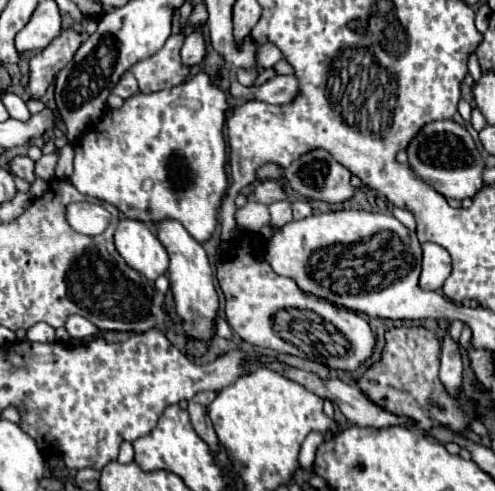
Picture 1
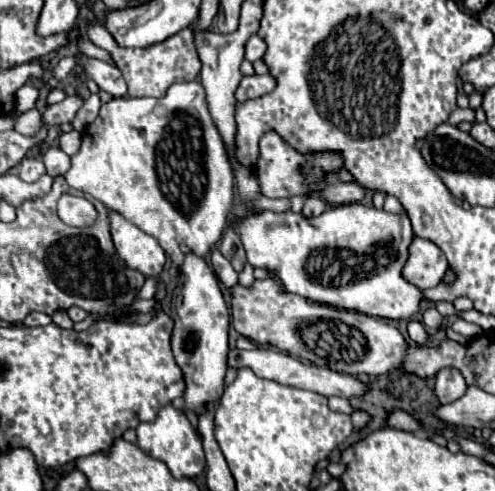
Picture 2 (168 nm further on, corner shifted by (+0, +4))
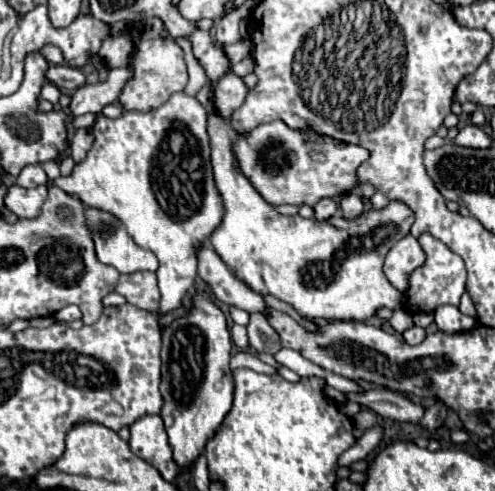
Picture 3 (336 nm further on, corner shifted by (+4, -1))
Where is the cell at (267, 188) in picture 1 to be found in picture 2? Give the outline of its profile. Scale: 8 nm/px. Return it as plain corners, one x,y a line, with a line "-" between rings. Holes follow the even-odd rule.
267,131
259,141
259,159
255,165
255,173
259,177
261,193
265,197
295,197
295,195
309,195
319,191
327,173
333,173
339,181
353,181
351,173
343,167
343,157
339,153
311,153
303,155
295,151
277,131

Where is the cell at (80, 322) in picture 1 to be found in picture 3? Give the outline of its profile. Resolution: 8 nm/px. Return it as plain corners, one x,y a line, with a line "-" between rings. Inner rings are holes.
65,306
63,310
59,310
57,314
55,314
55,318
59,318
59,320
65,320
65,322
71,322
71,320
81,320
81,310
77,308
77,306

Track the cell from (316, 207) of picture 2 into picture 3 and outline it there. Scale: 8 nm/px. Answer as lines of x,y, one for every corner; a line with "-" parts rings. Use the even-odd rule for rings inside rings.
323,198
313,206
313,210
315,210
317,220
327,220
337,212
337,202
331,200
331,198

